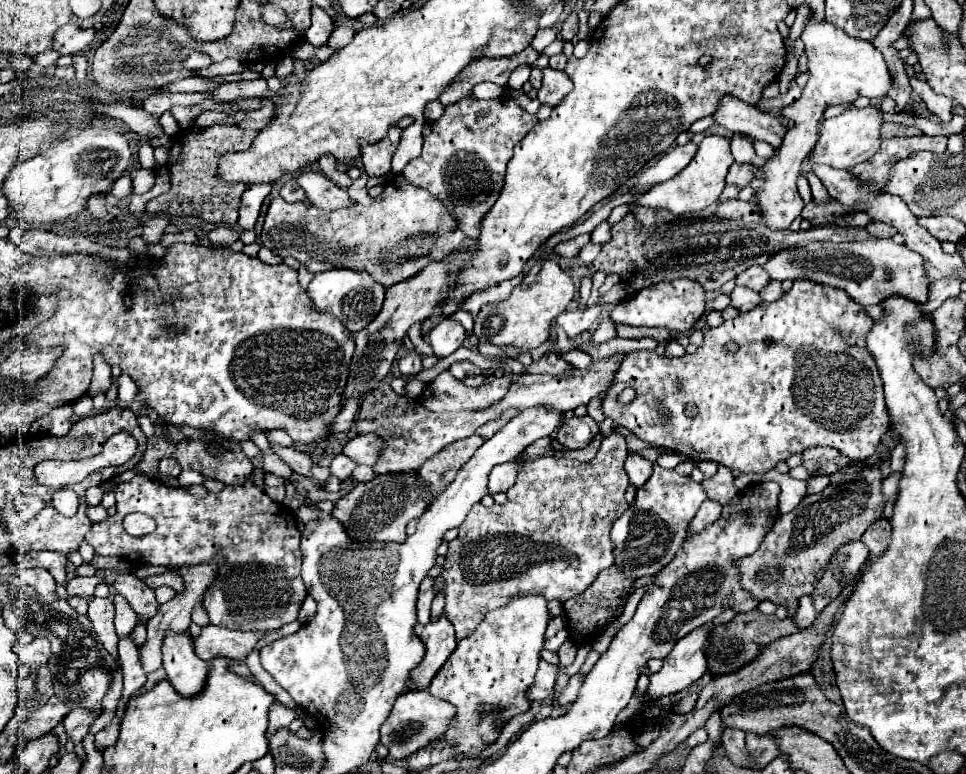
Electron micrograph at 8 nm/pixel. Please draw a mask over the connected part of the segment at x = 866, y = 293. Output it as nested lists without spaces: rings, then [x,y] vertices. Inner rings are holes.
[[[868,236],[866,240],[854,240],[854,242],[808,242],[806,246],[794,246],[794,248],[786,248],[780,250],[776,254],[772,254],[768,258],[768,262],[764,264],[764,270],[768,272],[770,280],[814,280],[818,284],[826,284],[832,288],[842,288],[846,290],[846,294],[862,304],[878,304],[884,298],[892,296],[892,294],[900,294],[906,296],[910,300],[918,300],[920,304],[924,304],[928,300],[930,294],[930,276],[926,276],[926,268],[924,268],[924,260],[922,256],[918,256],[916,252],[908,250],[904,244],[896,244],[890,238],[880,238],[880,236]]]

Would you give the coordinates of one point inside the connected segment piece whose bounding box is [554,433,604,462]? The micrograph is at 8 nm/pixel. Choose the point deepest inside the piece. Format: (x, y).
(589, 452)

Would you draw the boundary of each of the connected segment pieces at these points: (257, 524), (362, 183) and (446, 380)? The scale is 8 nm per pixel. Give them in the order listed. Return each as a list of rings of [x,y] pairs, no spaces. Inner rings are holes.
[[[134,476],[130,482],[124,482],[116,488],[116,508],[118,512],[100,522],[92,524],[90,532],[86,534],[86,540],[94,546],[96,554],[102,556],[118,556],[122,560],[130,560],[132,564],[154,564],[154,566],[168,566],[168,568],[180,568],[190,564],[202,564],[210,562],[210,558],[216,552],[222,552],[228,556],[228,562],[220,568],[214,584],[204,594],[204,608],[210,616],[210,624],[234,628],[234,630],[276,630],[288,622],[294,622],[298,618],[300,606],[306,598],[306,588],[300,578],[300,566],[302,566],[302,552],[300,552],[300,530],[296,528],[294,512],[278,502],[272,502],[260,486],[256,486],[252,480],[246,480],[244,484],[228,484],[220,492],[210,492],[206,498],[196,498],[186,488],[170,488],[162,484],[160,480],[150,480],[146,476]],[[128,512],[142,512],[156,520],[156,530],[134,538],[124,532],[122,520]]]
[[[358,156],[358,160],[354,160],[354,166],[360,170],[360,178],[354,180],[352,186],[348,186],[346,192],[348,192],[348,196],[350,196],[352,200],[356,200],[356,202],[360,202],[360,204],[370,204],[372,198],[370,198],[368,192],[366,192],[366,180],[368,180],[368,176],[366,176],[366,172],[364,172],[364,166],[362,166],[360,156]]]
[[[442,372],[434,382],[426,384],[420,404],[432,412],[456,412],[456,410],[482,410],[492,402],[506,396],[510,388],[510,378],[494,378],[494,382],[470,388],[456,380],[450,372]]]

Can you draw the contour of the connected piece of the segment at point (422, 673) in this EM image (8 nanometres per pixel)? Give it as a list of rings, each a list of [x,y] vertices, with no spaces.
[[[446,618],[430,620],[430,624],[414,626],[416,636],[424,642],[426,654],[418,668],[410,672],[410,684],[414,684],[416,690],[424,690],[430,686],[436,672],[444,666],[444,662],[450,658],[450,654],[456,648],[456,636],[454,628]]]

